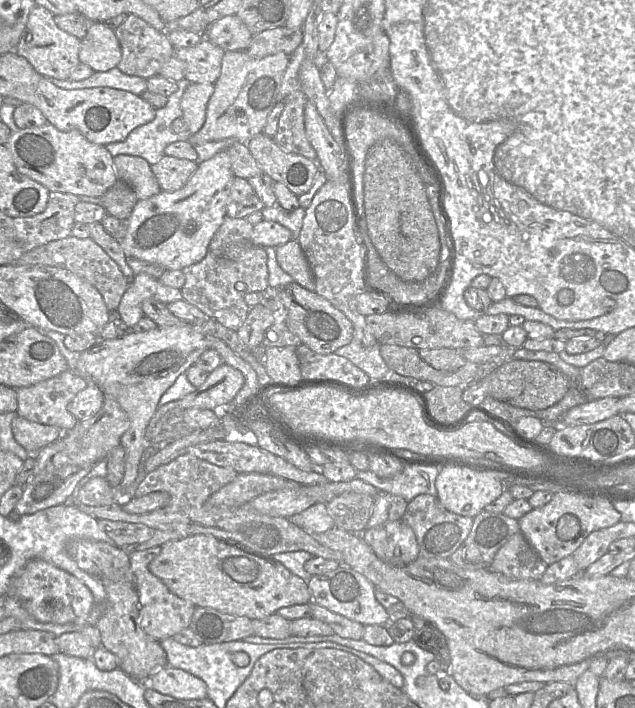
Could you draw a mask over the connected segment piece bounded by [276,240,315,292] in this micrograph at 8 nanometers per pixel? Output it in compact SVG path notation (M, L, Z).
M297 240L276 247L276 258L280 268L289 274L294 282L315 292L315 280L309 263Z

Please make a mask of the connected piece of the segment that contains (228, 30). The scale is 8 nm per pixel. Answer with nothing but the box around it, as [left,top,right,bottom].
[204,15,253,51]

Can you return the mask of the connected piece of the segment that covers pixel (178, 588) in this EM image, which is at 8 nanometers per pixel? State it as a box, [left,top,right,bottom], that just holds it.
[149,534,312,619]

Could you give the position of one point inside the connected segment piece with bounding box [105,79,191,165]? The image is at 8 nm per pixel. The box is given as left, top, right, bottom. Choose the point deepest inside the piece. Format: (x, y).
(148, 141)

